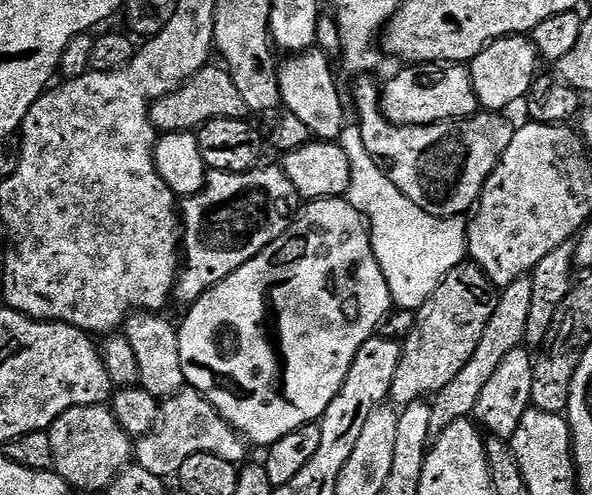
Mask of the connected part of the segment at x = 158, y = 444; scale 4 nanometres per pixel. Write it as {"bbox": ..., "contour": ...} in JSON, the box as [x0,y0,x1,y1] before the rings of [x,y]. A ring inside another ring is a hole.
{"bbox":[134,387,246,479],"contour":[[[186,387],[161,404],[154,430],[135,442],[134,459],[137,466],[147,469],[153,476],[168,479],[175,476],[184,461],[196,453],[212,453],[224,461],[243,464],[246,461],[245,446],[245,440],[220,417],[215,407],[197,390]]]}

